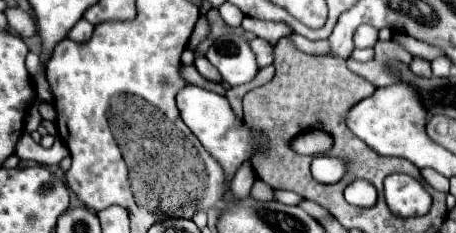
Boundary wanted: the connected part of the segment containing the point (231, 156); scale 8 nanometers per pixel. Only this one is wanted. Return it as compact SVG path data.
M185 85L175 99L177 99L177 109L181 113L183 123L193 131L193 135L201 141L201 145L219 161L219 165L225 169L225 175L229 179L233 179L239 165L251 157L251 147L253 147L251 143L257 143L259 147L263 147L265 141L253 135L241 121L235 119L235 113L231 111L231 105L225 97L213 91L205 91L197 85Z

